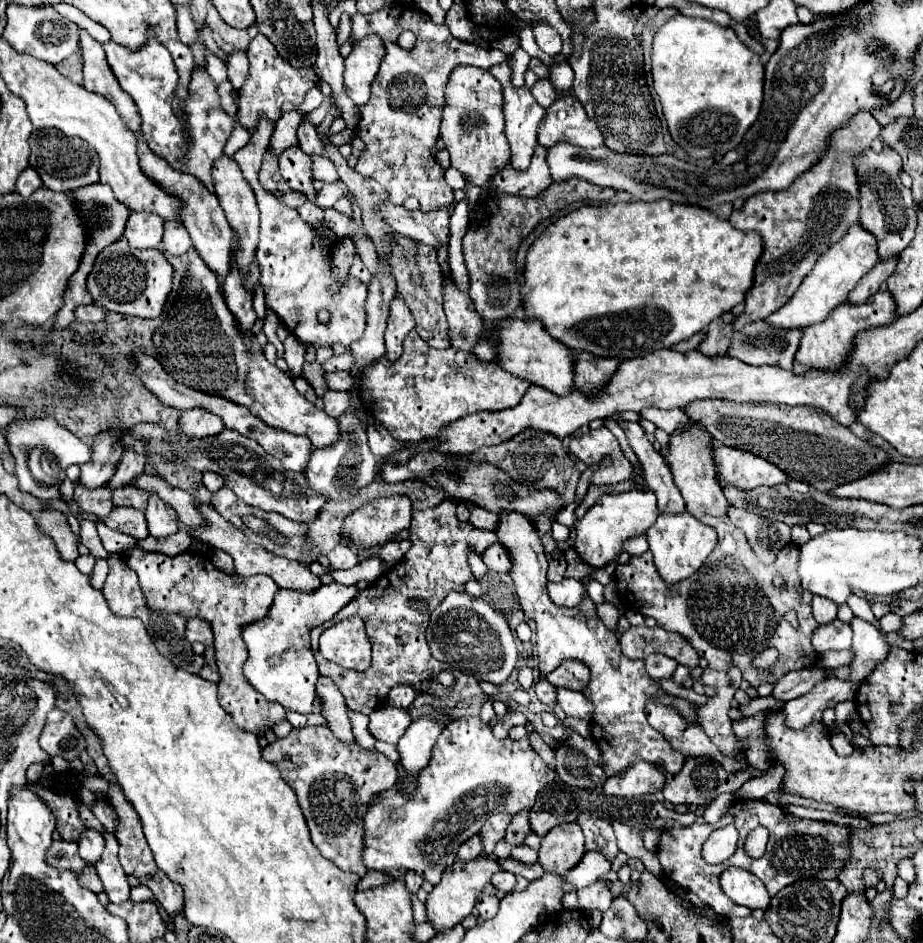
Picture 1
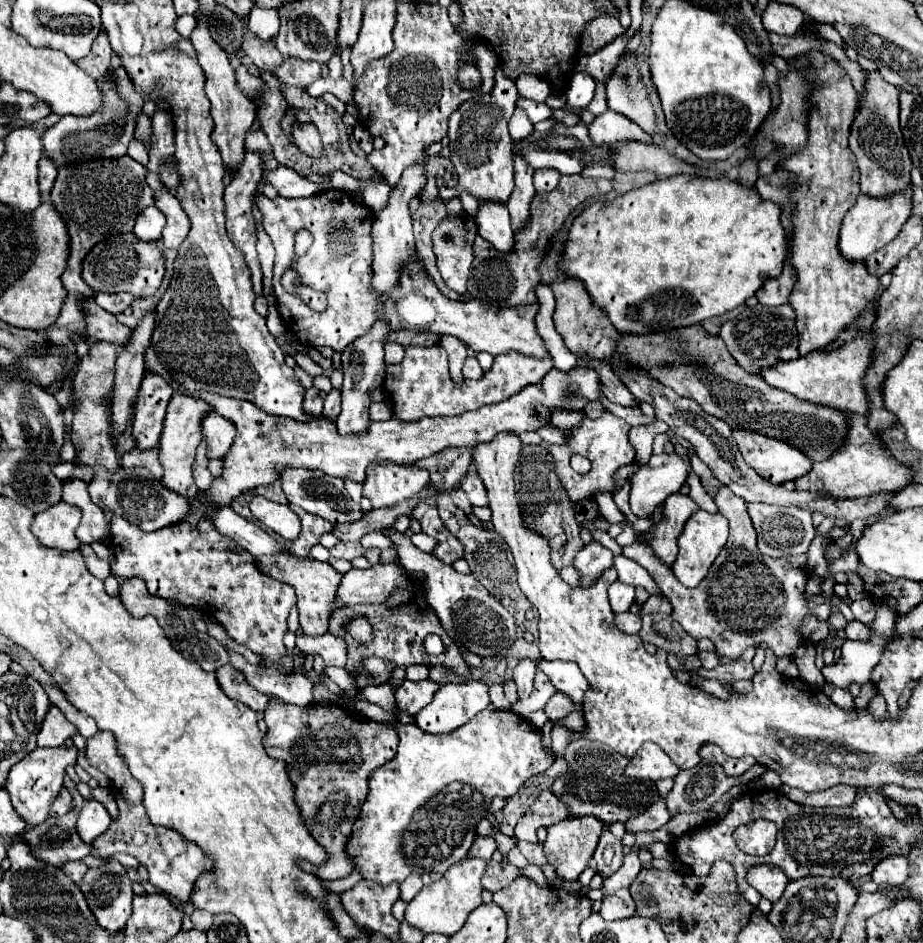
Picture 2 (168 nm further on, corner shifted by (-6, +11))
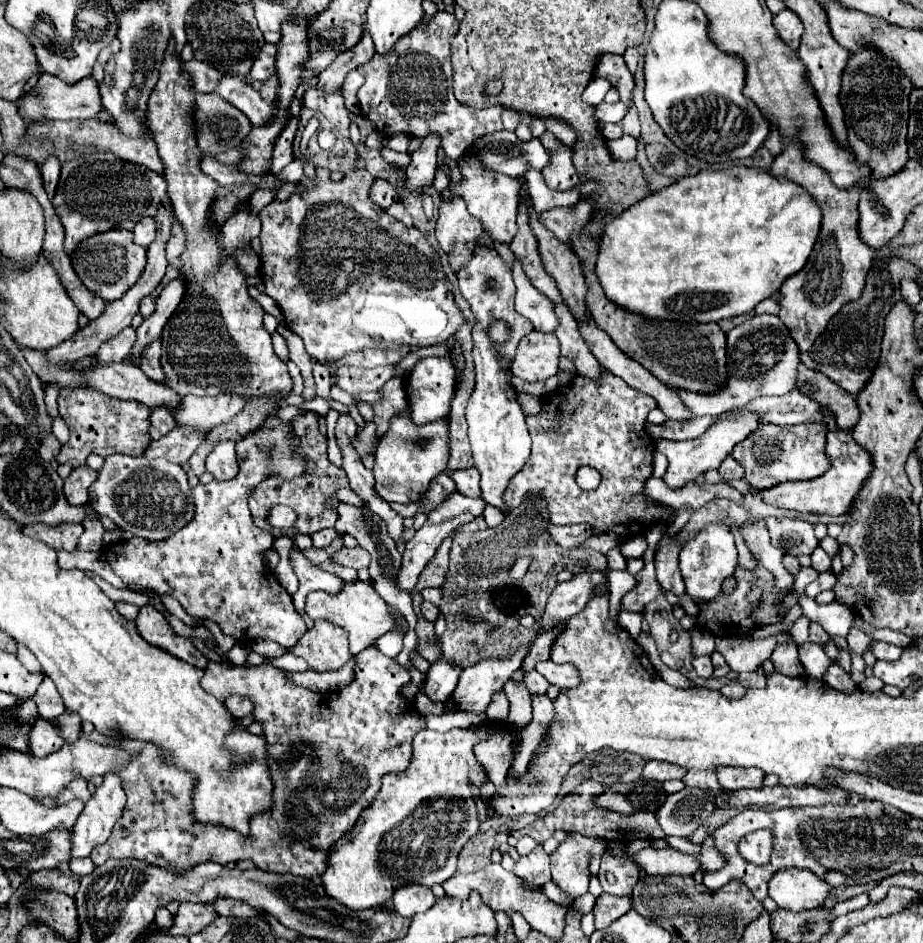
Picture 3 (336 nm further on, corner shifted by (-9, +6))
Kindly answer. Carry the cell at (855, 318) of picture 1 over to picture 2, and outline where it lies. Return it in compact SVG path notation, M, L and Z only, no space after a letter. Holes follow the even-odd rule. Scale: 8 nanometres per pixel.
M819 51L811 53L811 59L819 75L821 89L815 89L811 97L809 143L803 153L789 155L781 161L783 169L789 169L799 177L799 187L793 189L795 231L791 241L791 265L797 271L797 285L789 303L797 313L801 355L823 349L835 341L847 323L853 323L865 309L873 309L877 297L883 293L879 279L869 275L863 263L849 263L837 249L841 221L861 193L859 169L849 149L849 131L857 111L857 93L837 61Z

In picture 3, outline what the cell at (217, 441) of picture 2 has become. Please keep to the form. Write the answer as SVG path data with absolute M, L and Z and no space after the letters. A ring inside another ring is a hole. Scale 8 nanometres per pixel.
M220 442L214 446L206 460L206 470L214 476L214 480L232 480L238 474L238 456L234 442Z

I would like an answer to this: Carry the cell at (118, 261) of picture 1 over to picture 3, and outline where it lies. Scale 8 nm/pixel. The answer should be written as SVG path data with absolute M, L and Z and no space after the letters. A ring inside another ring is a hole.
M108 230L102 234L94 234L86 240L82 240L76 250L70 254L72 268L82 280L82 284L96 294L98 298L108 296L106 302L118 300L124 296L124 292L134 286L138 276L142 274L146 266L146 248L134 244L130 230Z

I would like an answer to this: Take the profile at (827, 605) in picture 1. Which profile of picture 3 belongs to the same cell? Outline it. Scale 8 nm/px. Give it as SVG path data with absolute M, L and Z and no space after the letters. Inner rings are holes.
M852 628L850 634L846 636L846 642L854 654L864 656L866 652L870 652L870 642L874 642L874 638L870 634L858 630L858 628Z

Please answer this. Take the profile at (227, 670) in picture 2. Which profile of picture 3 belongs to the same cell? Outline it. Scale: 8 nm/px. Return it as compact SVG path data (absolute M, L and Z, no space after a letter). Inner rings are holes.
M230 696L226 702L224 702L226 710L234 716L234 718L244 718L252 712L252 702L244 696Z

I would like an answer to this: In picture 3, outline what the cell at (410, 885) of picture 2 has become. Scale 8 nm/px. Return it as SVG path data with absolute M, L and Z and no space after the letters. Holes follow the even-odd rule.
M420 884L402 886L394 892L394 898L392 898L394 910L406 918L412 918L414 914L430 910L434 906L434 902L436 902L436 898L434 898L432 890L426 886L420 886Z

